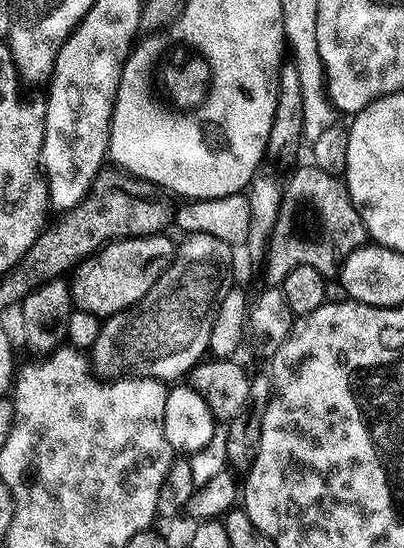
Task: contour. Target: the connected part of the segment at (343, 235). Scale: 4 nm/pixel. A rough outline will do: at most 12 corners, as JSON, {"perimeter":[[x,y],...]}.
{"perimeter":[[306,164],[283,186],[265,274],[337,276],[366,242],[344,181]]}

